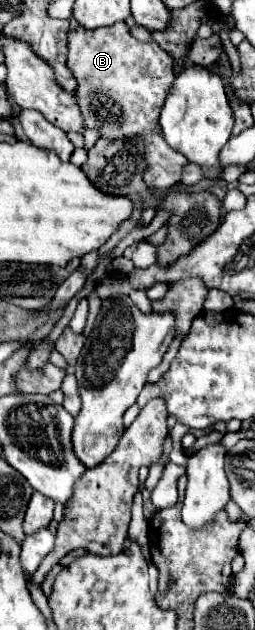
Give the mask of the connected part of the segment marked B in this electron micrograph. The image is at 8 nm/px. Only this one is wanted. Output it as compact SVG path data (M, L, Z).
M115 23L111 27L101 27L101 29L83 29L83 27L73 27L69 31L69 57L67 57L67 67L71 69L73 77L77 79L79 89L75 91L77 95L77 105L81 107L81 115L85 119L85 129L97 129L99 137L105 139L123 139L123 137L143 137L145 141L145 175L143 181L149 189L171 189L181 181L181 171L189 163L185 155L173 151L159 129L159 111L165 101L165 93L169 85L175 79L173 73L173 57L165 53L155 41L137 41L125 23Z

